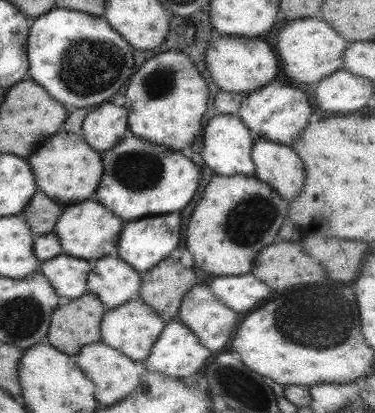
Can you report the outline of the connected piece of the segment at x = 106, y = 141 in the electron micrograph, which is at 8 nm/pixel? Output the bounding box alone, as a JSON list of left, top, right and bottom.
[79,102,127,150]

